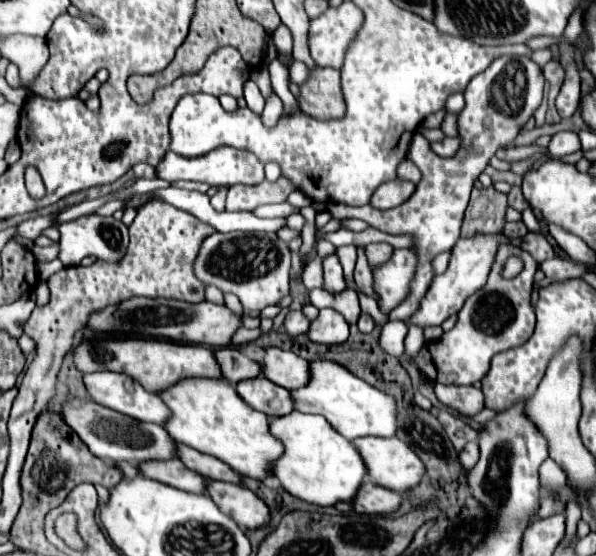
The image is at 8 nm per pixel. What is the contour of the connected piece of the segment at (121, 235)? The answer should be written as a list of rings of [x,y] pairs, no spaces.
[[[84,215],[78,219],[72,219],[68,223],[60,225],[60,255],[58,259],[68,265],[78,265],[84,257],[96,255],[104,261],[120,261],[128,247],[128,227],[114,219],[114,217],[102,217],[102,215]]]

